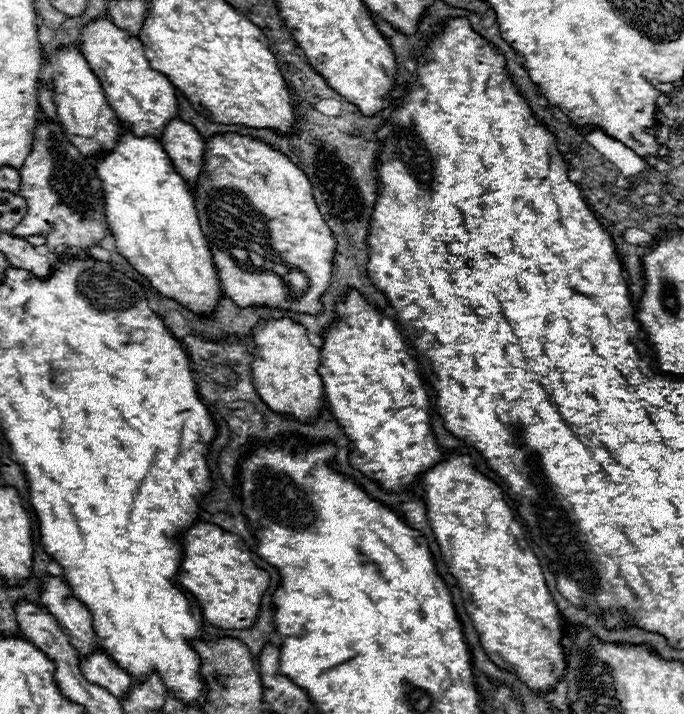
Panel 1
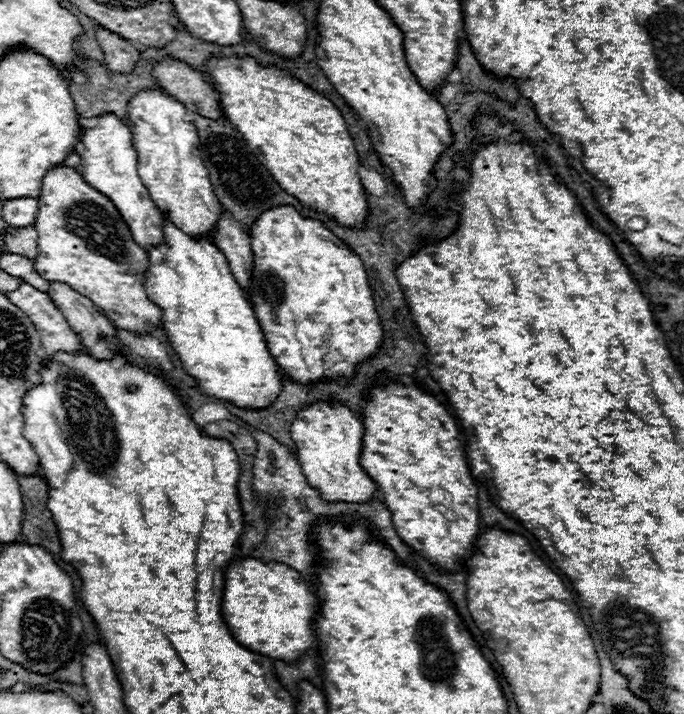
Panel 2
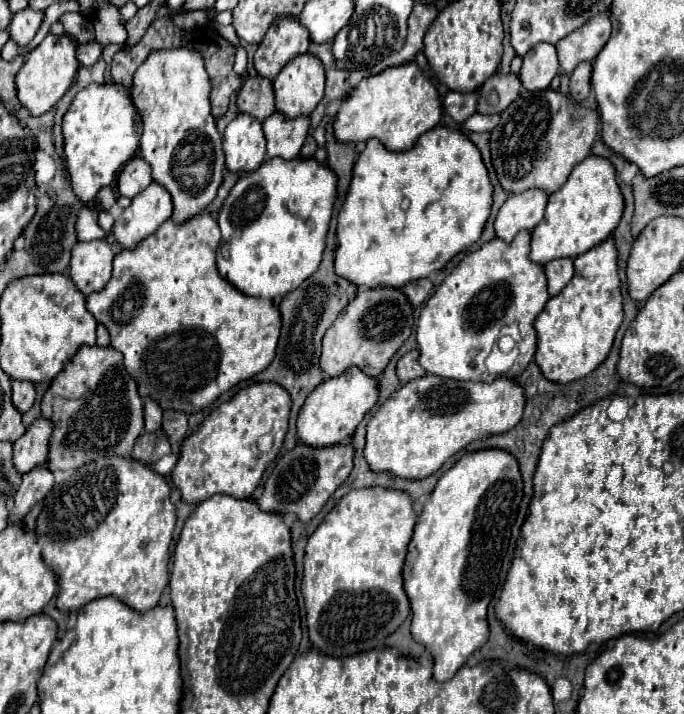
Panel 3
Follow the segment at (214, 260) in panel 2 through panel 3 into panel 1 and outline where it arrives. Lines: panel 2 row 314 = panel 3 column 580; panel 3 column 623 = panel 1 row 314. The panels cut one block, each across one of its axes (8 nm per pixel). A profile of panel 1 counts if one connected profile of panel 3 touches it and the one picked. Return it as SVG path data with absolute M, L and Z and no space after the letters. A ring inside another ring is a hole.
M124 130L118 148L102 162L94 162L94 168L98 168L98 178L102 180L102 190L106 192L106 220L118 252L152 284L152 288L158 290L162 298L172 298L202 318L210 316L222 296L220 276L200 228L194 196L190 194L186 180L170 164L162 144L154 138L138 138Z

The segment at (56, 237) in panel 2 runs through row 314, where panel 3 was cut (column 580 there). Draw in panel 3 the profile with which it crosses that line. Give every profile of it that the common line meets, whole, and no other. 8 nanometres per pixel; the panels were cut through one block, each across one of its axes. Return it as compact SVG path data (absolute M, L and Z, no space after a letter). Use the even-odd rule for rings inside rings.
M522 90L518 98L500 114L500 122L490 132L490 154L498 184L510 194L530 188L540 188L546 194L560 190L572 168L590 154L596 134L596 110L574 106L562 92Z

